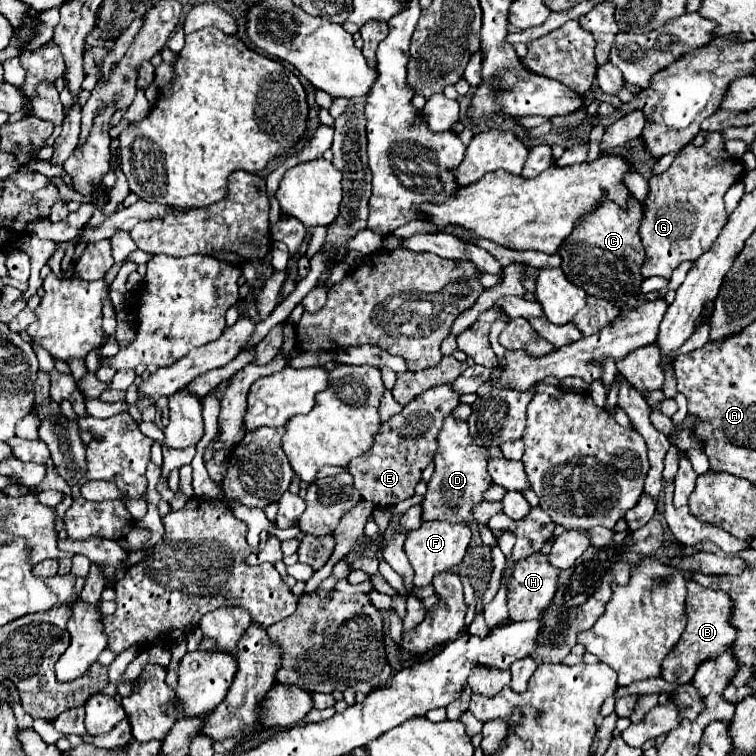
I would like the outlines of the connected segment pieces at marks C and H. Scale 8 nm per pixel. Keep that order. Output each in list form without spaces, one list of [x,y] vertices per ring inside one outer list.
[[[603,197],[601,205],[587,213],[587,217],[579,217],[579,225],[575,225],[571,237],[567,237],[567,241],[563,241],[563,245],[559,247],[559,255],[563,259],[561,271],[565,273],[565,277],[573,285],[585,289],[587,295],[603,297],[615,307],[623,309],[627,305],[627,299],[639,293],[639,287],[643,283],[639,269],[645,259],[645,251],[637,233],[641,217],[643,205],[635,197],[627,201],[627,209]]]
[[[533,553],[529,557],[519,559],[515,563],[515,571],[513,571],[509,585],[507,585],[509,617],[513,621],[529,621],[529,619],[541,617],[557,591],[557,575],[559,575],[559,569],[549,565],[545,553]]]

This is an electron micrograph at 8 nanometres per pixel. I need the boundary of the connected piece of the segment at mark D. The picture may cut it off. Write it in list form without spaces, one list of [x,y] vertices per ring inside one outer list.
[[[451,413],[443,419],[443,429],[437,437],[437,451],[433,457],[435,473],[427,483],[427,495],[423,501],[423,521],[445,519],[451,523],[465,523],[473,519],[473,505],[483,501],[485,489],[491,485],[491,477],[487,473],[487,459],[501,457],[499,447],[479,447],[467,431],[465,421],[455,421]]]

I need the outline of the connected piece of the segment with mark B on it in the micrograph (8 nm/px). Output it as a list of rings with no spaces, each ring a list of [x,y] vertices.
[[[695,581],[687,583],[687,629],[683,631],[683,641],[671,649],[669,657],[663,659],[663,679],[667,683],[689,683],[695,675],[695,669],[707,661],[719,657],[723,649],[731,647],[735,641],[735,629],[729,625],[733,603],[727,593],[713,591],[709,587],[703,587]]]

